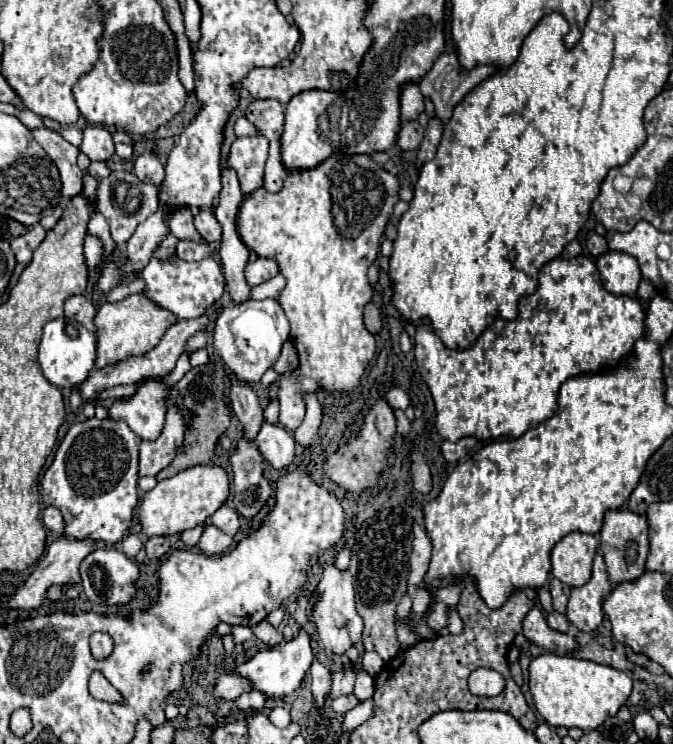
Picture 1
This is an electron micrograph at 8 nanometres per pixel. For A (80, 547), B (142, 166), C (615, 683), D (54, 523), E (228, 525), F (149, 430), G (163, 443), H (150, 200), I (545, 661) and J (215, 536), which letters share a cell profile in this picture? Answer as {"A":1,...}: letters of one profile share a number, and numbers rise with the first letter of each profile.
{"A":1,"B":2,"C":3,"D":4,"E":5,"F":6,"G":7,"H":8,"I":3,"J":9}

